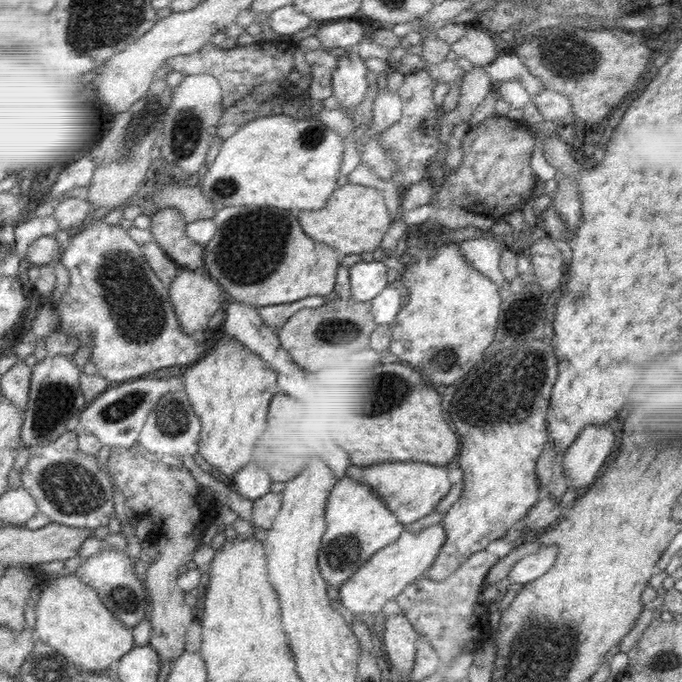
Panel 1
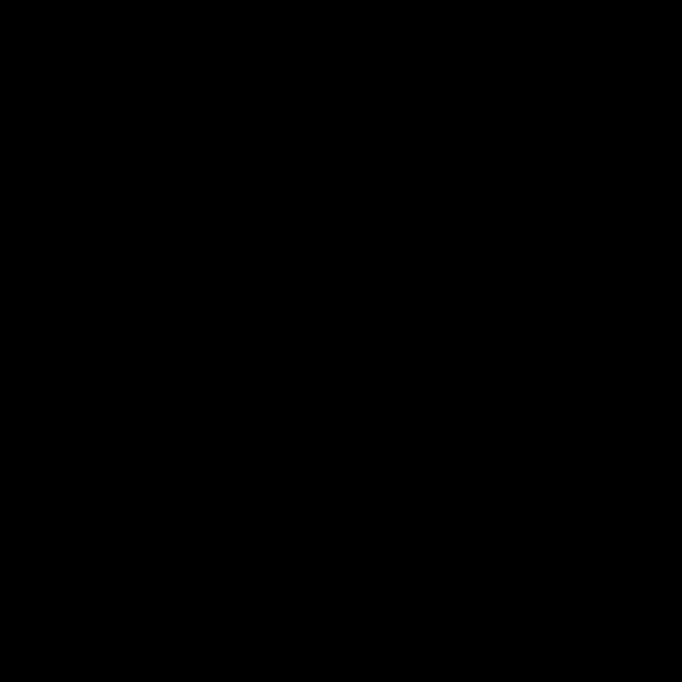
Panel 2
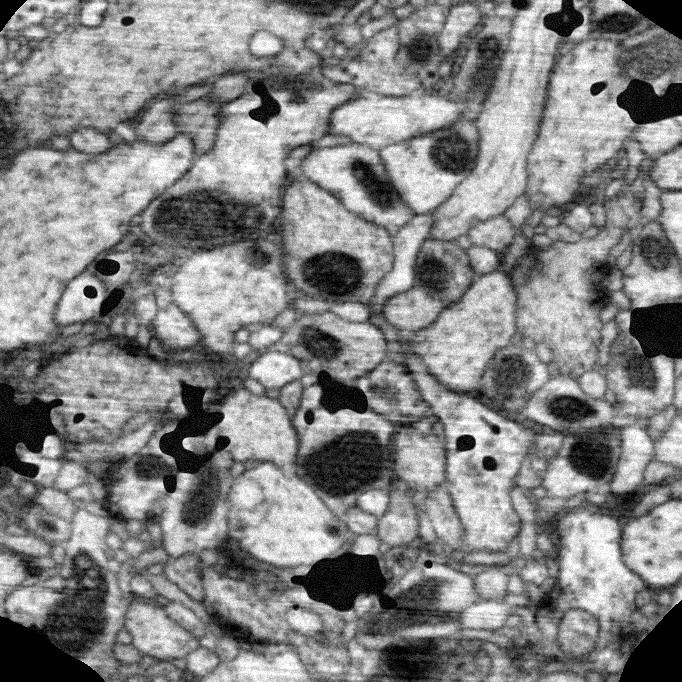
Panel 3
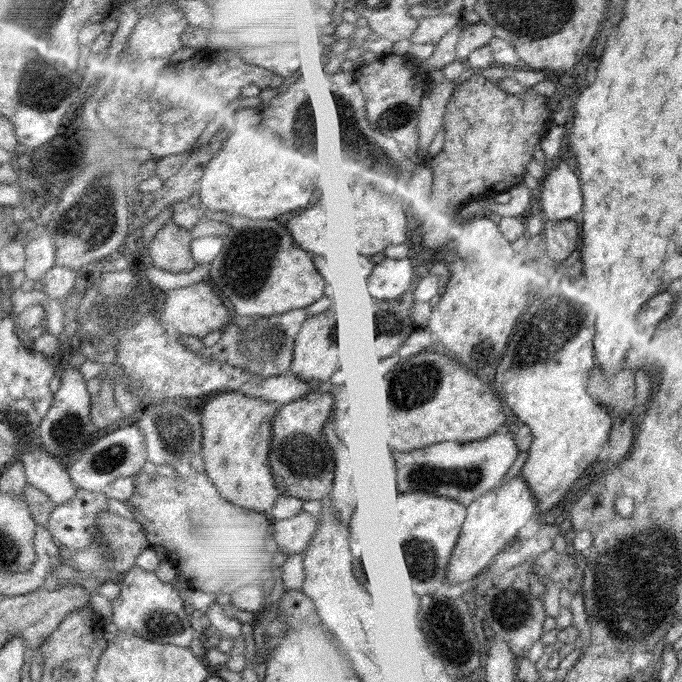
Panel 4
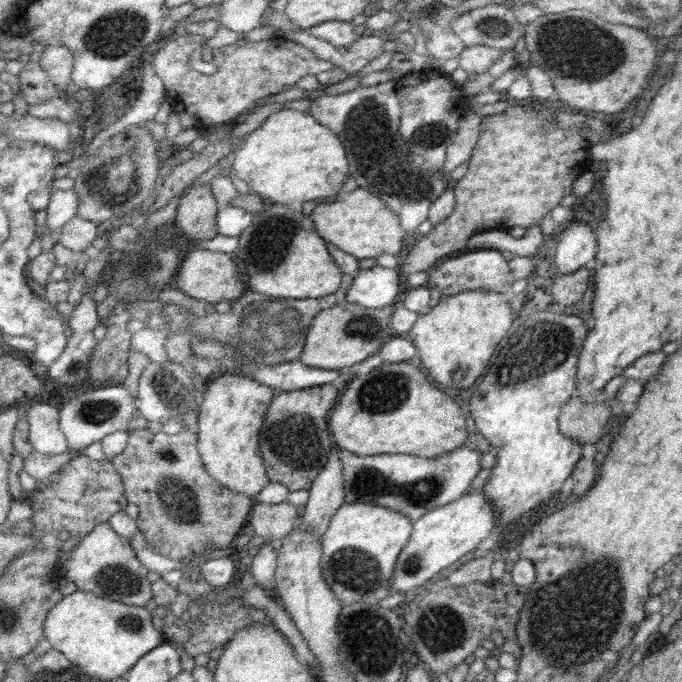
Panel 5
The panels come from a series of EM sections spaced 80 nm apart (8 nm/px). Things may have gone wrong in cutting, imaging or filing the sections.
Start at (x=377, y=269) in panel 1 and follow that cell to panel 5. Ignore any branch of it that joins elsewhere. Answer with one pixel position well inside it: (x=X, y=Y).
(x=375, y=287)

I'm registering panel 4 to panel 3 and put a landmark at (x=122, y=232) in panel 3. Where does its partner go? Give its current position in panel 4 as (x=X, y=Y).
(x=580, y=265)

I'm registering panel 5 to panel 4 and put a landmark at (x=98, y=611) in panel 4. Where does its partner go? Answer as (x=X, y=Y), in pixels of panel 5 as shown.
(x=58, y=560)

